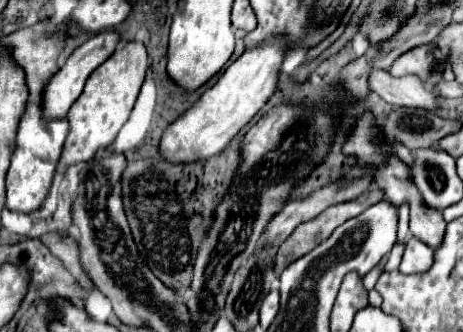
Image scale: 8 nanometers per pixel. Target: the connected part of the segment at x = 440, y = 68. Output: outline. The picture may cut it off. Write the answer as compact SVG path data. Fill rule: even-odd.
M434 43L418 45L416 49L406 51L396 59L396 63L390 69L392 77L406 77L406 75L416 75L422 83L436 85L442 79L442 73L446 69L446 55L442 53L440 47Z

